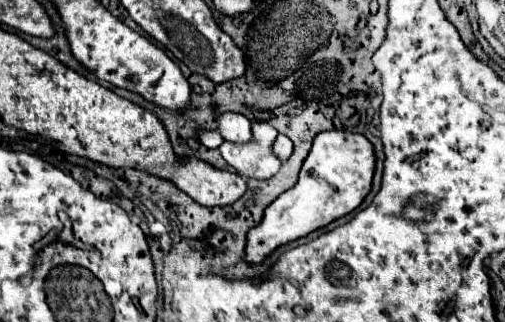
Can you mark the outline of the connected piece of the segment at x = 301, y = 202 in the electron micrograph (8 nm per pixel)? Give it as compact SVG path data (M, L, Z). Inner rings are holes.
M321 131L315 139L313 139L313 147L301 167L299 173L299 181L295 183L295 187L291 187L289 191L285 191L283 195L279 195L267 209L265 215L261 219L259 225L255 225L249 233L247 233L247 249L245 249L245 259L249 263L259 263L263 261L263 257L267 257L273 249L277 249L279 245L285 245L281 241L281 233L283 233L283 223L287 229L287 221L291 221L297 215L303 215L303 237L305 233L309 233L320 229L331 222L335 221L351 213L353 209L357 209L361 205L361 201L367 197L367 193L371 191L371 179L373 179L373 171L375 171L375 151L371 141L365 135L359 133L351 133L351 131Z

